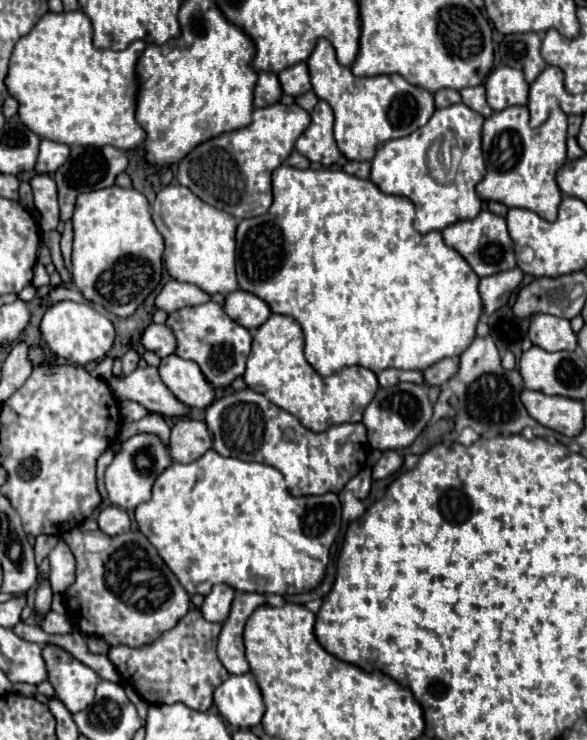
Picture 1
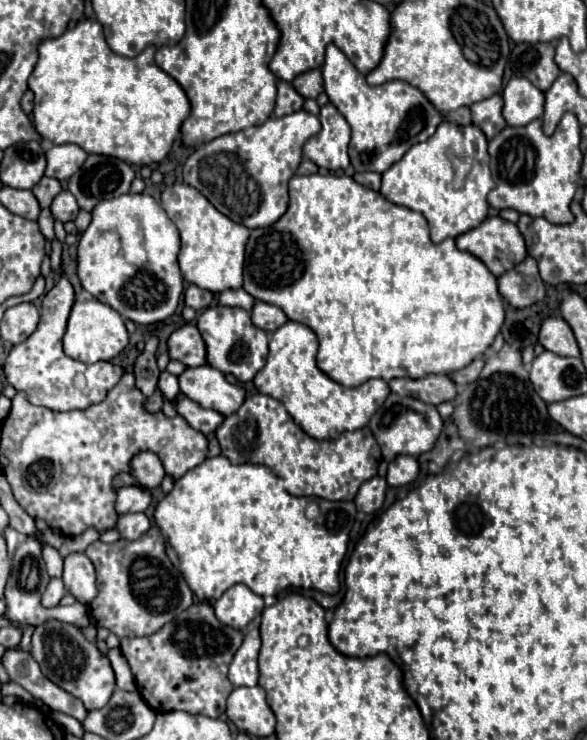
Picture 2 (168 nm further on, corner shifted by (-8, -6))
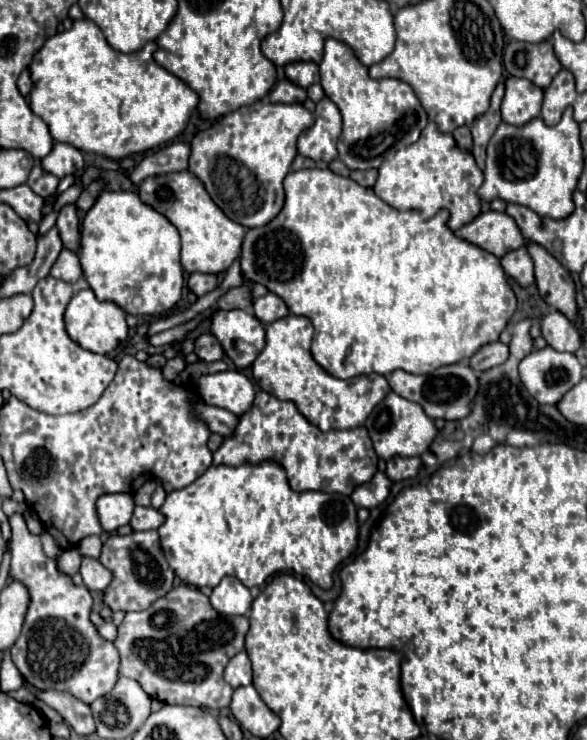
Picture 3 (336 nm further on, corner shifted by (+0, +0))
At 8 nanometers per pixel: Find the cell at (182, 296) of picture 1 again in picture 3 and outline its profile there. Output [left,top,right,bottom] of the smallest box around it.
[188,272,218,296]

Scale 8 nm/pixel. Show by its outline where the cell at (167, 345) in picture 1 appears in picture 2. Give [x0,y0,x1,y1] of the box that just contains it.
[168,324,206,366]

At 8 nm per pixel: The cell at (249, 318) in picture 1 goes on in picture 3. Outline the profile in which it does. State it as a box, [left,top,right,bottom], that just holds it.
[254,292,288,324]

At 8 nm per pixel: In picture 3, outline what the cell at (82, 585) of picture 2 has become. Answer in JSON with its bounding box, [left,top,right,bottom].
[80,556,112,592]

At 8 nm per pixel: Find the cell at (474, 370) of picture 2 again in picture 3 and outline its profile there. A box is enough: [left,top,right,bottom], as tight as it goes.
[468,342,508,372]

